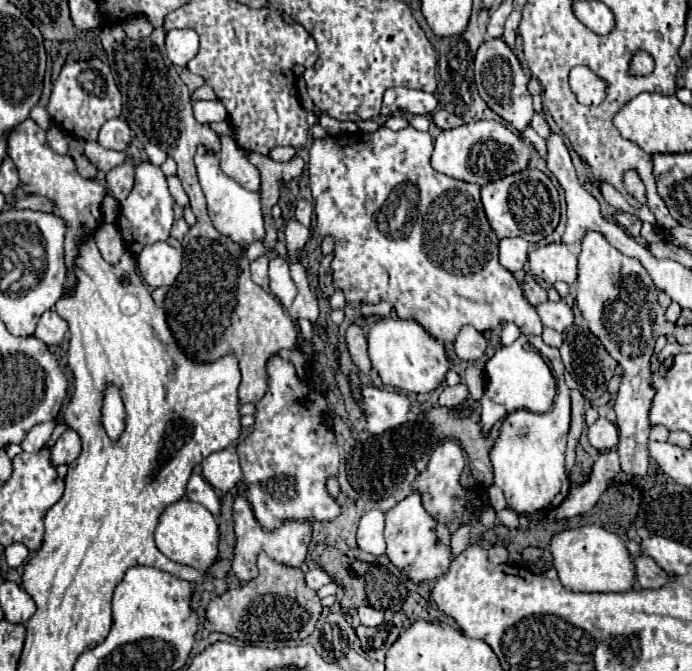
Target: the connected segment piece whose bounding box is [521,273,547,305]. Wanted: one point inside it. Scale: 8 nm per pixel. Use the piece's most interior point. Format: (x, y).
(535, 295)

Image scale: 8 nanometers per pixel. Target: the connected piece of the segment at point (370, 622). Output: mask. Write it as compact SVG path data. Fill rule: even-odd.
M369 605L359 607L359 609L357 609L357 613L359 613L361 623L363 623L363 625L367 625L367 627L377 627L377 625L385 623L384 612L377 611L377 609L369 607Z

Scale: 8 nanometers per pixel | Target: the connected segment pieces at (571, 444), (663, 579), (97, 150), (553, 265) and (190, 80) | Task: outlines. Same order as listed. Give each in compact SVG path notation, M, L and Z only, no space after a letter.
M573 389L571 391L571 431L569 431L569 441L567 441L567 451L565 451L565 465L567 471L575 465L575 447L579 443L581 431L585 427L585 397Z
M639 553L639 555L631 555L631 561L635 565L635 577L637 577L639 587L657 589L669 581L667 573L659 569L659 565L651 557Z
M87 141L87 145L85 145L85 155L89 157L89 161L91 161L97 169L101 169L101 171L105 171L105 173L125 161L125 153L105 149L105 147L101 147L97 141Z
M551 243L537 247L529 253L531 273L543 281L565 281L573 285L577 281L577 257L563 243Z
M183 69L180 73L180 78L183 79L183 83L187 85L187 89L193 93L197 87L201 87L205 81L199 77L199 75L193 75L189 69Z

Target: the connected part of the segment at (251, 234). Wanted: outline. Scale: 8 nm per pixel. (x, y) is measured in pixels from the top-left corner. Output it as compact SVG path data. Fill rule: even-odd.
M199 145L199 149L197 149L195 167L197 167L197 177L199 177L199 183L201 183L201 189L203 189L205 199L207 199L207 213L209 213L215 229L219 233L231 237L241 247L247 247L253 239L263 239L265 229L263 229L263 215L261 215L259 193L247 191L237 181L227 177L221 171L219 155L211 153L205 145Z

